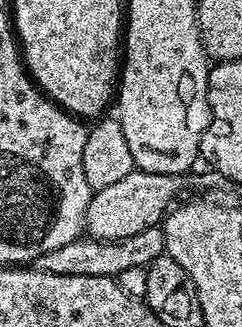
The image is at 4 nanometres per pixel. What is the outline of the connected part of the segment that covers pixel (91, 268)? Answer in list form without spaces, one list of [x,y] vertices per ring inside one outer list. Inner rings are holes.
[[[159,228],[116,242],[99,242],[90,236],[80,236],[62,248],[45,252],[45,256],[35,259],[33,266],[36,270],[53,272],[57,276],[105,276],[118,279],[121,272],[129,268],[146,268],[153,260],[160,258],[165,252],[164,244],[165,236]]]

